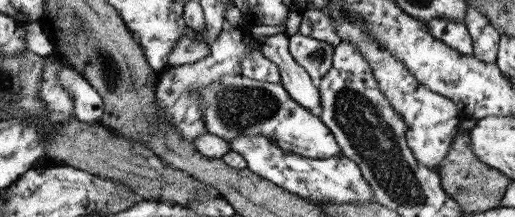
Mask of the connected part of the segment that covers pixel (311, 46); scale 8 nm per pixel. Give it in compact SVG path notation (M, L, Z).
M307 34L289 36L288 48L295 60L309 73L313 84L319 87L321 77L328 73L333 60L334 46L320 42Z

